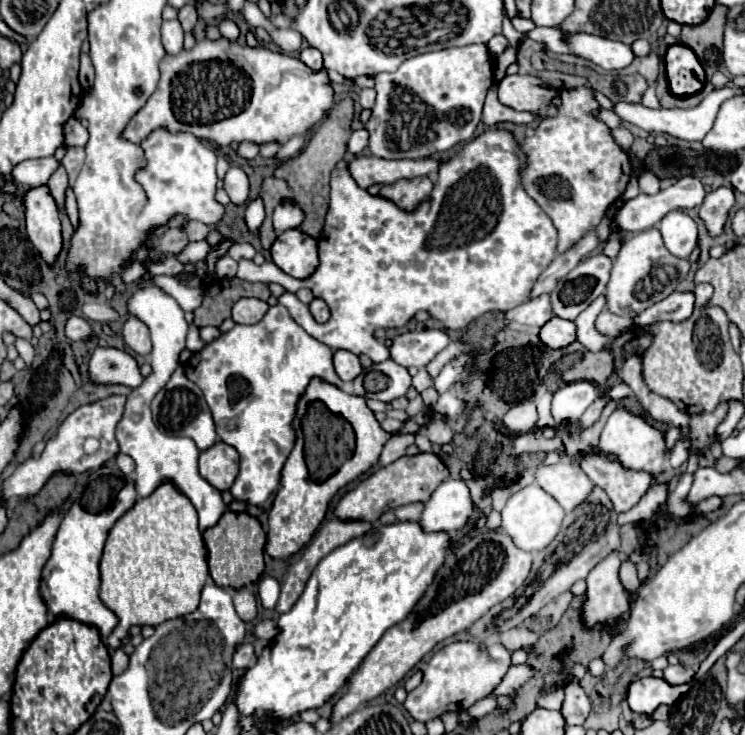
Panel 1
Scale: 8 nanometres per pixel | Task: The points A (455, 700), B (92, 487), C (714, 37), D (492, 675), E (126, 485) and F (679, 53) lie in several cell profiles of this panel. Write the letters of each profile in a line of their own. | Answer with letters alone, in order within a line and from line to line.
A D
B E
C
F

